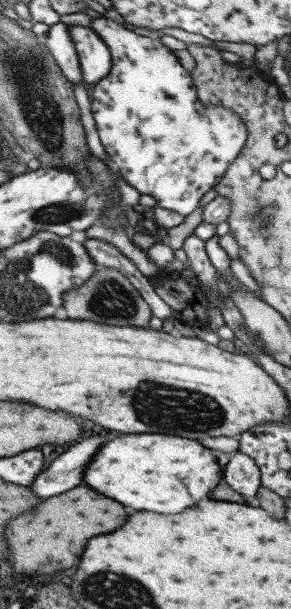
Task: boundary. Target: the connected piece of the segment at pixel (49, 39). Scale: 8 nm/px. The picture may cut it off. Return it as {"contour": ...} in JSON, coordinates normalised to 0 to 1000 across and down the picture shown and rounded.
{"contour":[[[189,39],[151,59],[151,69],[230,133],[251,140],[285,140],[289,130],[268,90],[227,39]]]}

